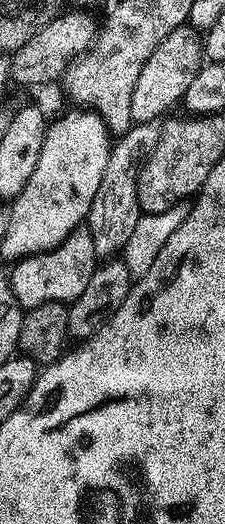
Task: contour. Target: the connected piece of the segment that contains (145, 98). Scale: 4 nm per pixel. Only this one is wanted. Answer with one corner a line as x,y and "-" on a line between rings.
188,24
180,25
155,51
151,51
151,59
143,63
143,71
139,71
139,80
135,82
135,91
131,91
131,119
134,123
161,121
165,112
173,104
184,98
187,87
191,87
191,79
203,64
203,41
198,30
189,28

